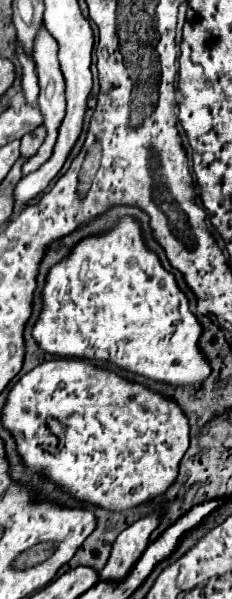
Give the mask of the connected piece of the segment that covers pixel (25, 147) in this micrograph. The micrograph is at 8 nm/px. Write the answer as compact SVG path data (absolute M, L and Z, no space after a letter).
M44 126L34 128L34 132L26 134L26 136L22 138L22 146L20 146L22 156L24 156L24 158L30 158L32 154L36 154L36 150L38 150L40 144L44 142L44 138L46 138L46 128L44 128Z

